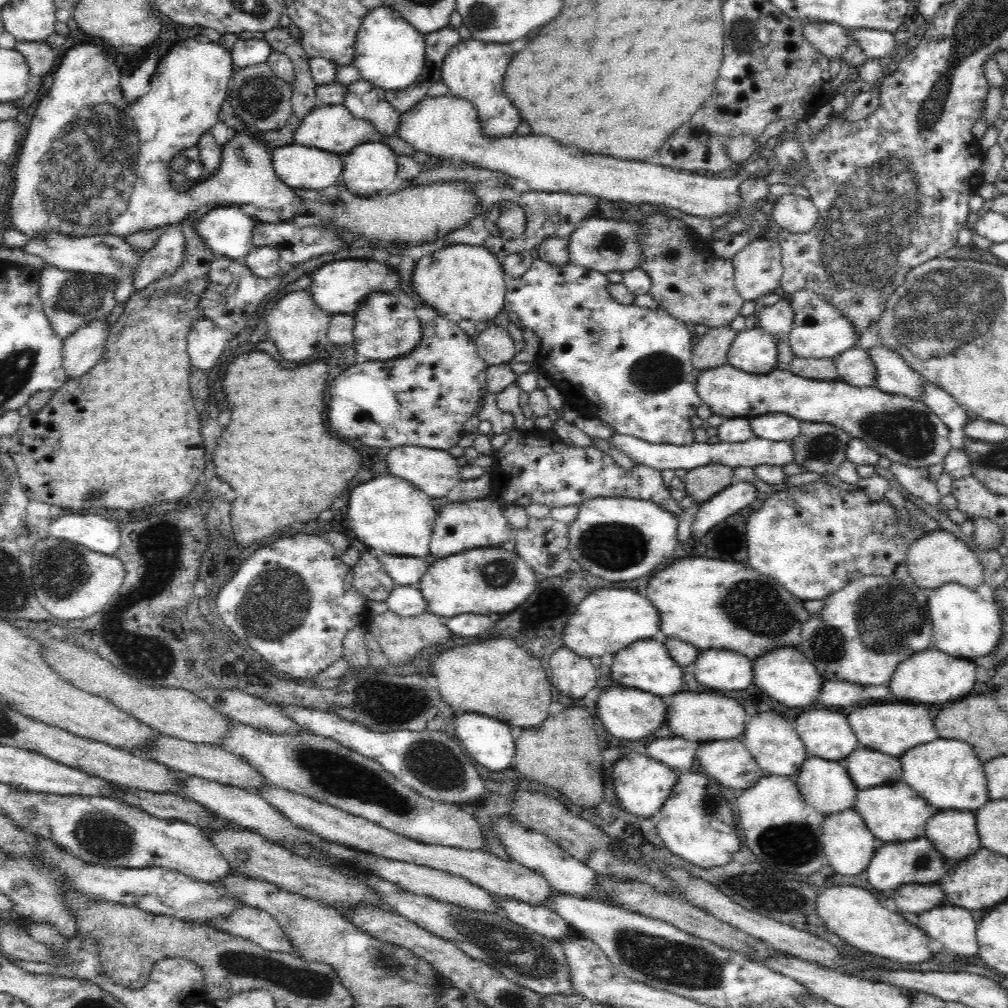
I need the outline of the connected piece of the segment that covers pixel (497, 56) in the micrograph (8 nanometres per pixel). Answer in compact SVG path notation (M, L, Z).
M470 38L448 50L442 62L440 81L446 84L447 94L470 101L474 105L478 113L476 117L478 117L480 129L489 140L512 138L516 126L520 124L518 110L502 94L502 76L512 56L514 56L514 50L506 44L484 44Z

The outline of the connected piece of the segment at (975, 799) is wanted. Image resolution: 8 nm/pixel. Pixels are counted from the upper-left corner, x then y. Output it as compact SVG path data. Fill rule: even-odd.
M936 737L932 742L918 744L897 757L902 769L901 781L906 782L935 810L978 810L988 802L988 787L982 762L974 749L960 740Z

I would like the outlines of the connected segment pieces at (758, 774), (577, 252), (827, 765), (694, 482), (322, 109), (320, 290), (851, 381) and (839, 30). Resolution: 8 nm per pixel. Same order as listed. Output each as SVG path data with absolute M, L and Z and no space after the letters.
M742 738L703 743L696 761L709 778L726 788L750 788L764 776Z
M604 214L599 218L583 220L567 238L568 262L602 274L632 270L638 267L638 260L640 260L638 245L636 245L638 240L636 230L638 230L636 225L615 218L606 218Z
M806 758L794 776L806 804L823 815L854 808L857 788L839 761Z
M720 463L693 468L683 479L686 484L685 491L692 497L694 503L708 502L735 481L733 470L734 468Z
M342 104L314 107L312 112L303 118L302 124L296 129L294 135L295 144L306 146L307 148L318 148L335 155L350 153L360 144L380 140L381 135L371 122L352 116Z
M338 260L334 264L326 264L312 274L312 284L307 289L312 295L312 301L328 315L353 314L360 300L370 292L392 293L400 287L396 271L378 261L372 260Z
M854 346L836 358L837 371L842 382L856 388L877 386L877 370L867 351Z
M806 24L806 26L804 26L804 37L813 45L813 48L816 48L818 52L822 53L829 61L844 60L843 54L847 52L851 42L849 32L838 24Z

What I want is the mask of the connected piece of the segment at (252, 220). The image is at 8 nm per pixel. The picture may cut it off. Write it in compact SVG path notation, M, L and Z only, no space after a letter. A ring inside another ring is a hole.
M242 205L217 206L197 224L197 233L216 257L244 258L255 247L252 235L259 220L243 210Z

